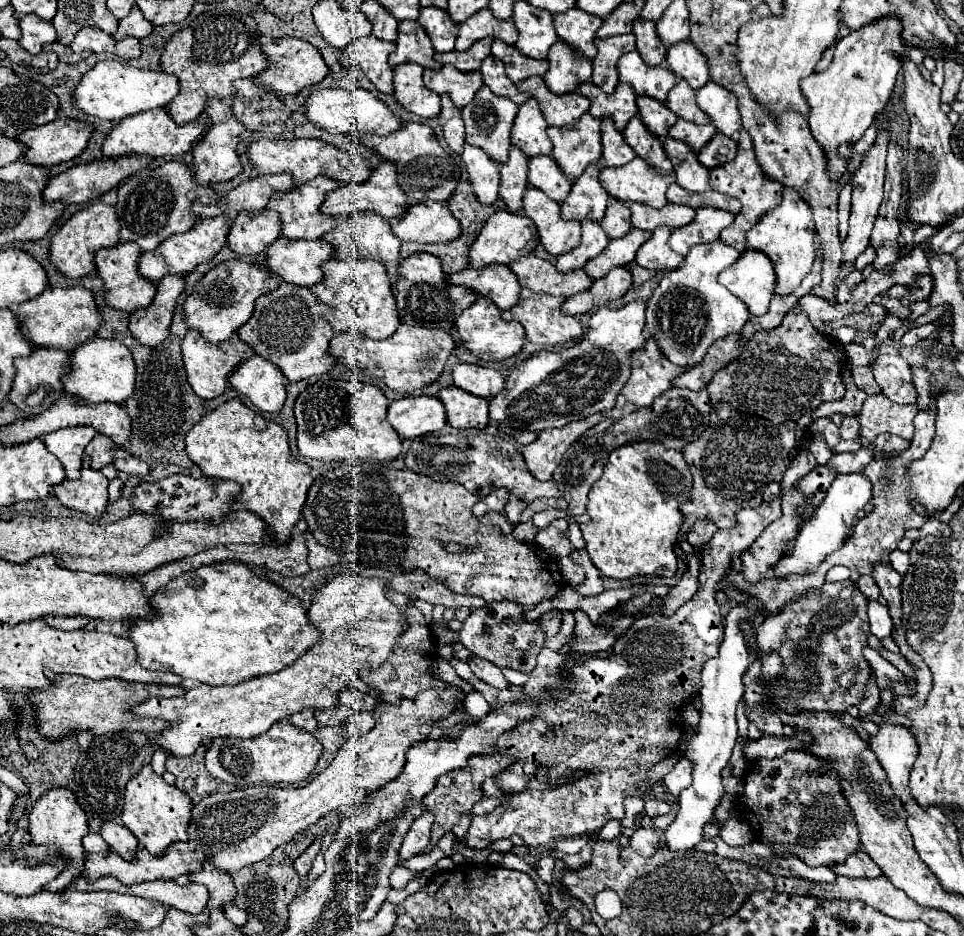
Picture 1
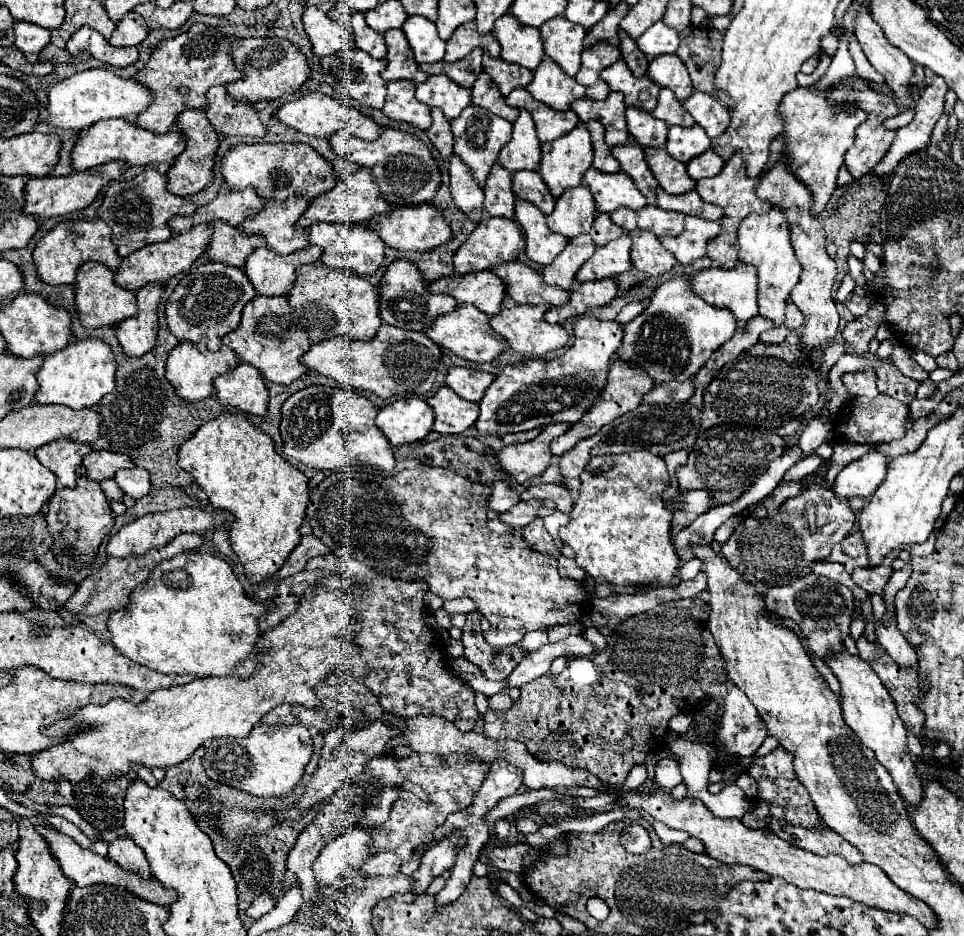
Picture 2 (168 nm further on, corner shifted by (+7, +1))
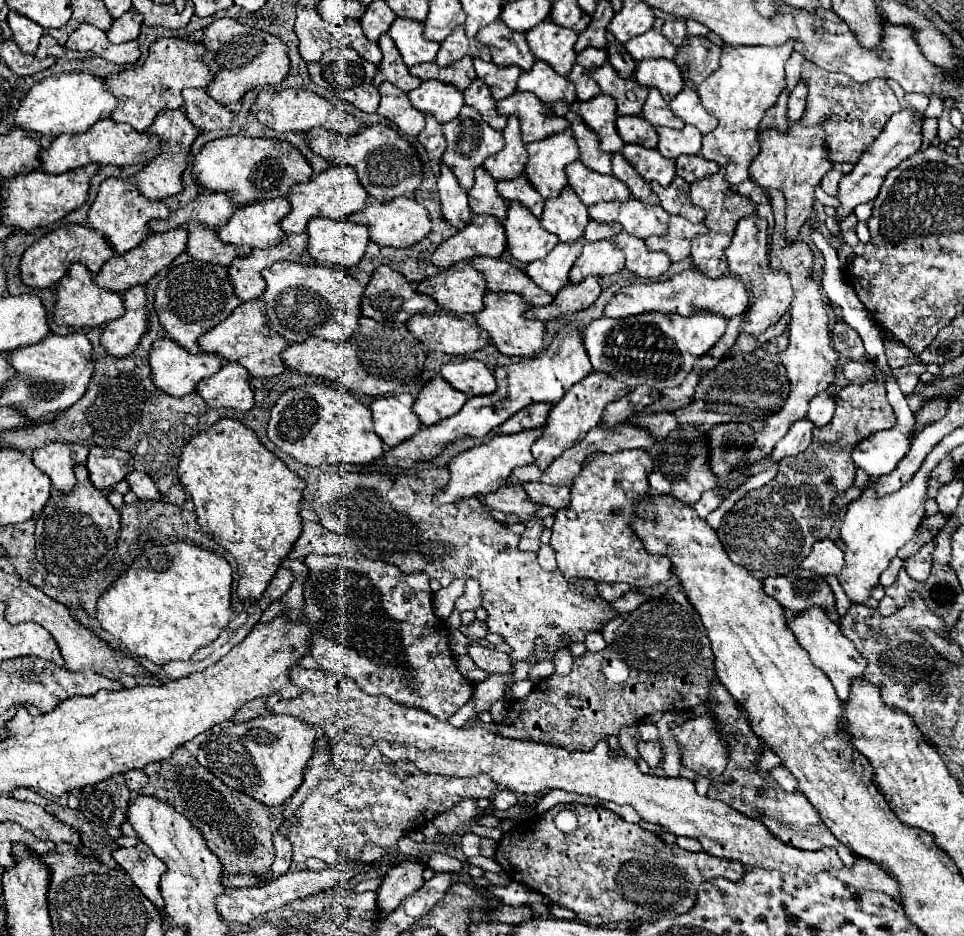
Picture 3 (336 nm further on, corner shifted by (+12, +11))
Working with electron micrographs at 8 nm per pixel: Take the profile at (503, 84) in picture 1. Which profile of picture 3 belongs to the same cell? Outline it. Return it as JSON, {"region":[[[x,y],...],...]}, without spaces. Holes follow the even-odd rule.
{"region":[[[476,78],[466,90],[464,90],[464,102],[468,106],[474,106],[482,118],[486,118],[486,122],[490,122],[490,126],[494,126],[496,130],[502,130],[508,122],[508,118],[504,114],[498,114],[496,110],[496,100],[490,92],[490,88],[480,80]]]}

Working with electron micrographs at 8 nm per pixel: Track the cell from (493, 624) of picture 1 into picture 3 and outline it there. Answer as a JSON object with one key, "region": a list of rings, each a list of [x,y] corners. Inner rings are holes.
{"region":[[[470,638],[468,656],[476,662],[478,668],[482,668],[488,674],[510,672],[510,668],[512,668],[512,660],[508,654],[496,652],[494,648],[488,648],[488,646],[482,646],[478,638]]]}

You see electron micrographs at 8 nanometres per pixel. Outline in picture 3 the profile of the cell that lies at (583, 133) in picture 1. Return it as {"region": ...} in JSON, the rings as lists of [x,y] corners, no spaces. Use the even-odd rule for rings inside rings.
{"region":[[[568,128],[544,140],[530,142],[526,148],[528,164],[524,176],[530,178],[532,186],[544,198],[556,198],[568,184],[566,166],[578,160],[578,144],[574,142],[572,130]]]}

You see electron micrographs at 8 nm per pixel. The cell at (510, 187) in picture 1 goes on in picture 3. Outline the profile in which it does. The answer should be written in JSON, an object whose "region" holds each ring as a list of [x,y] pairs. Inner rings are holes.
{"region":[[[484,166],[476,168],[476,182],[474,186],[468,190],[468,198],[470,198],[470,208],[474,214],[492,214],[496,216],[500,222],[504,222],[506,218],[506,200],[498,194],[496,188],[496,180],[490,176],[490,172]]]}

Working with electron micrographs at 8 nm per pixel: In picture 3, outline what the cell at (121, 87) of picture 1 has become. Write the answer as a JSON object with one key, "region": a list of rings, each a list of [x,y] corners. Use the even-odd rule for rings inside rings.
{"region":[[[86,70],[62,72],[58,76],[44,78],[32,86],[32,90],[22,98],[22,104],[14,114],[14,122],[28,132],[56,138],[60,134],[78,134],[88,130],[100,118],[110,116],[116,104],[118,98],[108,92],[104,78]]]}

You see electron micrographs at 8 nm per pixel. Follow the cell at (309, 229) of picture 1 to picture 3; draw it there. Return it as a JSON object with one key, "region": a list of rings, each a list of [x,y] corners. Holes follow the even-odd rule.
{"region":[[[286,198],[254,202],[234,212],[234,218],[218,230],[218,238],[226,244],[248,244],[252,248],[278,246],[286,236],[280,220],[292,210]]]}

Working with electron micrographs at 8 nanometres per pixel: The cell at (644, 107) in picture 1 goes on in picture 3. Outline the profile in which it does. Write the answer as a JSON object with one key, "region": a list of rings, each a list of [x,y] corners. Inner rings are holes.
{"region":[[[618,116],[616,128],[624,142],[642,144],[646,148],[656,148],[658,144],[656,128],[642,116]]]}

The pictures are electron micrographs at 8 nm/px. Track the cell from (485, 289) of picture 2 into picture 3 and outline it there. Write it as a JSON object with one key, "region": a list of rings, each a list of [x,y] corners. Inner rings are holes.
{"region":[[[458,262],[458,264],[450,266],[448,270],[440,270],[436,276],[418,282],[416,290],[422,292],[422,294],[434,296],[434,300],[440,304],[440,308],[450,310],[450,312],[454,312],[458,316],[476,314],[476,312],[480,312],[484,308],[482,298],[486,294],[486,278],[470,262]]]}

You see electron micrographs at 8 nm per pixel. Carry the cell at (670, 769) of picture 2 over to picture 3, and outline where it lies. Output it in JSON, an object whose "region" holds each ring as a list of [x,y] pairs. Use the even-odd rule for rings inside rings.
{"region":[[[638,742],[638,752],[640,752],[640,758],[646,760],[646,764],[650,768],[656,768],[662,760],[662,746],[660,742]]]}

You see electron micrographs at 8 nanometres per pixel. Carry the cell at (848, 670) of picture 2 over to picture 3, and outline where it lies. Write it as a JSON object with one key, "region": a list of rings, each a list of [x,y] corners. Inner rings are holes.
{"region":[[[810,608],[808,612],[796,616],[794,620],[788,622],[790,630],[794,632],[798,644],[802,644],[802,648],[810,654],[810,660],[814,666],[818,666],[820,670],[826,672],[826,676],[830,678],[830,682],[836,688],[836,694],[842,702],[846,702],[850,698],[852,692],[852,682],[854,678],[864,680],[864,670],[866,670],[866,658],[856,650],[856,646],[840,632],[838,624],[834,624],[828,614],[824,610],[818,608]]]}

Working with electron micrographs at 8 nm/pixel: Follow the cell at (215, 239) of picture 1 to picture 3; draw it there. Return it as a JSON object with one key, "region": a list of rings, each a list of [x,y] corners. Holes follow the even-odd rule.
{"region":[[[174,228],[164,234],[150,234],[140,246],[132,248],[128,254],[112,256],[98,274],[94,274],[94,280],[100,288],[112,290],[112,292],[124,292],[130,286],[146,284],[152,276],[156,276],[160,270],[164,270],[176,256],[180,256],[186,250],[186,230]]]}

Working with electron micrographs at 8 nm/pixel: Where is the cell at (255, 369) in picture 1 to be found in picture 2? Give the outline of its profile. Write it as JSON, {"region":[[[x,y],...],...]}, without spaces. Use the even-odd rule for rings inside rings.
{"region":[[[239,364],[235,370],[213,380],[215,398],[221,406],[233,406],[239,412],[265,416],[269,392],[259,370],[251,364]]]}

